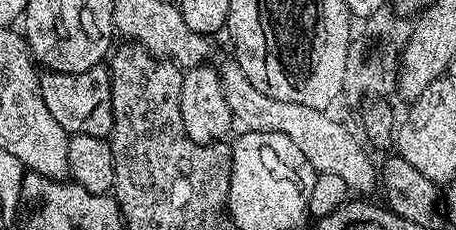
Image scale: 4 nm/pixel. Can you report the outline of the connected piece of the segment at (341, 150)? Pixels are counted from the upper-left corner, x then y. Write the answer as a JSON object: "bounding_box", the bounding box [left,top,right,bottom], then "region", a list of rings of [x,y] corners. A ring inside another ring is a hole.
{"bounding_box":[220,60,376,196],"region":[[[227,60],[223,66],[220,66],[220,73],[224,100],[228,100],[228,108],[234,114],[235,123],[239,127],[242,126],[246,130],[255,130],[256,132],[280,132],[284,136],[288,136],[288,140],[292,140],[292,144],[296,144],[296,148],[300,148],[300,152],[304,152],[304,160],[308,160],[308,164],[312,164],[315,172],[341,176],[344,184],[348,184],[348,188],[355,195],[370,196],[370,193],[376,190],[376,174],[375,171],[374,174],[370,171],[370,158],[366,155],[367,147],[361,141],[358,143],[350,135],[348,127],[341,126],[334,118],[329,118],[331,115],[327,111],[304,108],[304,104],[292,104],[288,100],[276,100],[272,96],[264,96],[264,92],[260,92],[260,88],[256,88],[252,84],[252,80],[248,80],[248,76],[244,76],[238,63],[233,60]]]}

